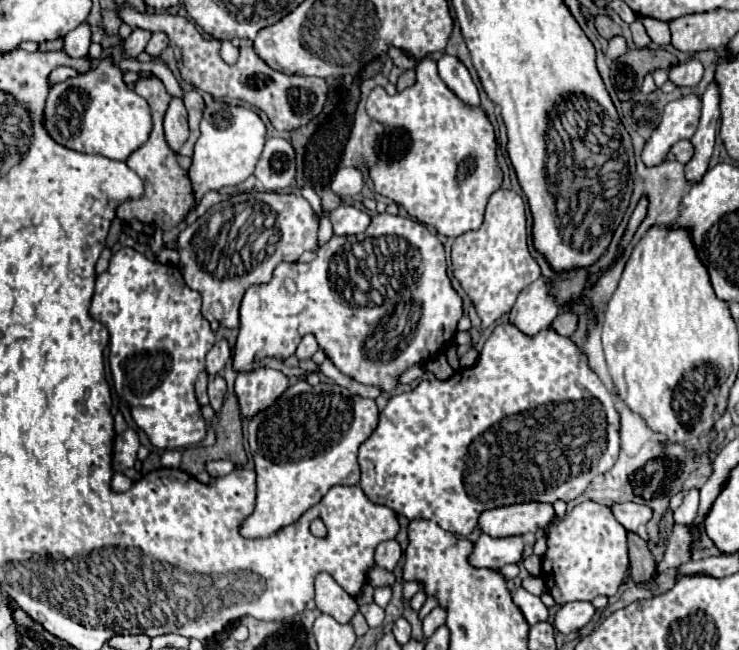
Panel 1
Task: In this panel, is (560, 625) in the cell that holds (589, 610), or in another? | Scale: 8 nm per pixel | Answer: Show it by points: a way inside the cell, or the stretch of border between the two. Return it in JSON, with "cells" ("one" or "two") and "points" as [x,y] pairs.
{"cells":"one","points":[[588,613]]}

